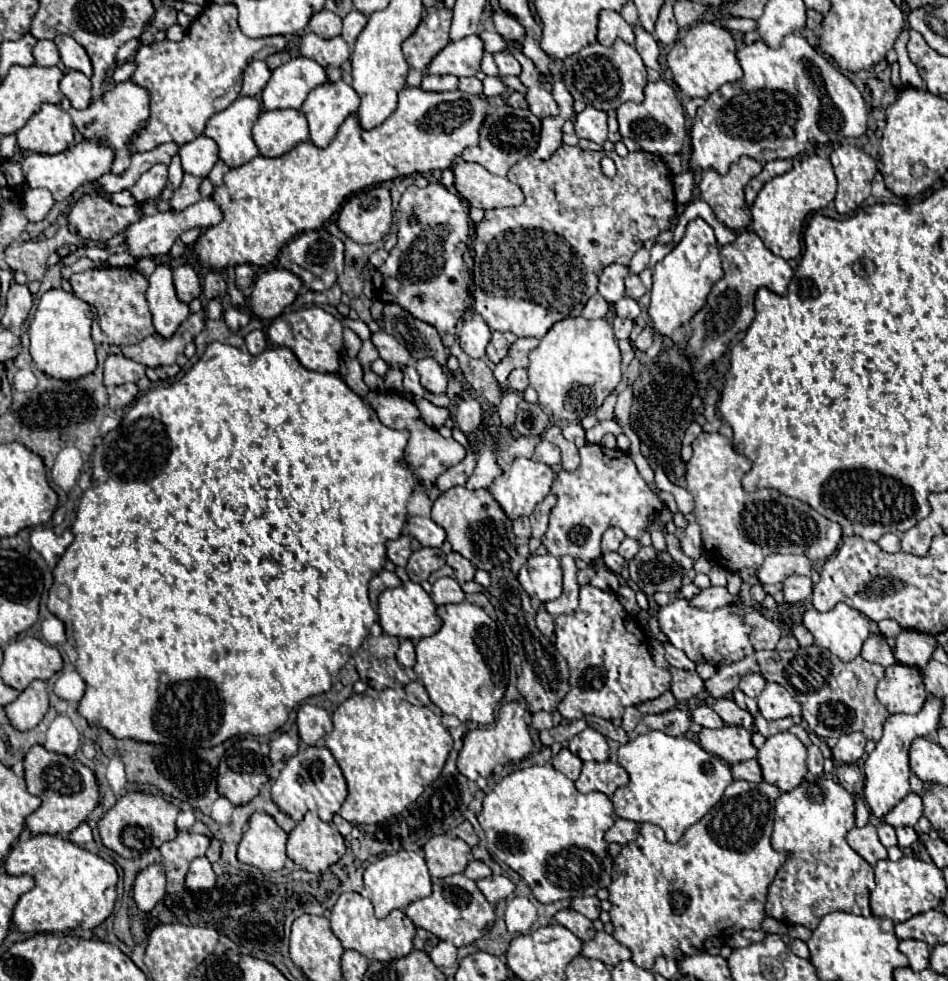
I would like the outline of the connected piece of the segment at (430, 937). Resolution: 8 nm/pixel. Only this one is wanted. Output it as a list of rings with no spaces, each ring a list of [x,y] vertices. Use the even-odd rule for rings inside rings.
[[[417,928],[415,940],[413,940],[413,944],[415,944],[415,948],[417,948],[417,950],[431,952],[431,950],[437,946],[437,942],[439,942],[439,938],[437,938],[435,934],[431,934],[431,932],[423,930],[423,928]]]

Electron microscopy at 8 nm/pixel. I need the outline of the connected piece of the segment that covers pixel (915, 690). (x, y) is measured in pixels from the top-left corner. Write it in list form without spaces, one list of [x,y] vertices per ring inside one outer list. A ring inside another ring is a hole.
[[[893,664],[885,670],[885,678],[877,684],[877,698],[891,714],[917,714],[927,698],[921,672],[911,666]]]

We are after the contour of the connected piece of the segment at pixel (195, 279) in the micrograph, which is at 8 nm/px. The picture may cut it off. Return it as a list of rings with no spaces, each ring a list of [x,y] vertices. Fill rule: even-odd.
[[[187,264],[177,266],[173,270],[173,280],[175,280],[175,290],[177,290],[179,300],[189,304],[195,296],[201,296],[201,280],[191,266]]]

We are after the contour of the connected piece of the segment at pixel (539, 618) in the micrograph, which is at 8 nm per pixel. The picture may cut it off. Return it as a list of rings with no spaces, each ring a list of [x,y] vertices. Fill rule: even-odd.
[[[543,606],[535,614],[535,622],[537,622],[537,628],[541,630],[541,634],[545,634],[545,636],[553,634],[553,618],[551,618],[551,614]]]

